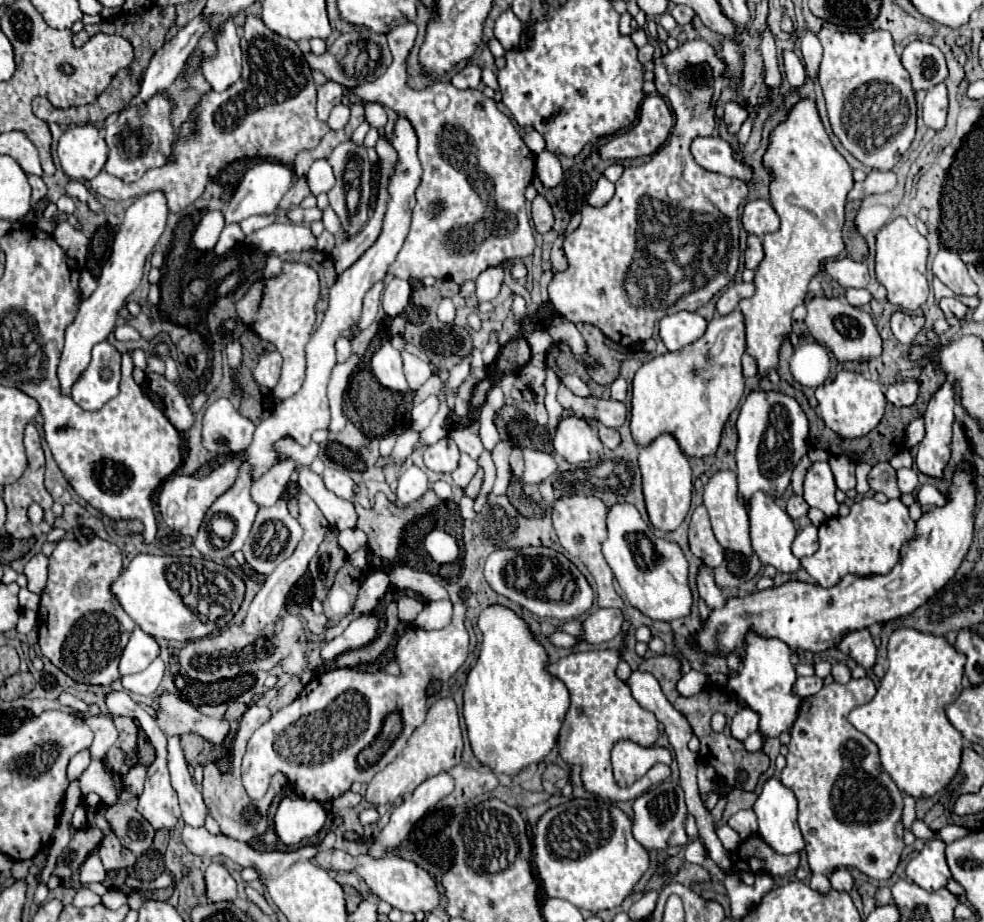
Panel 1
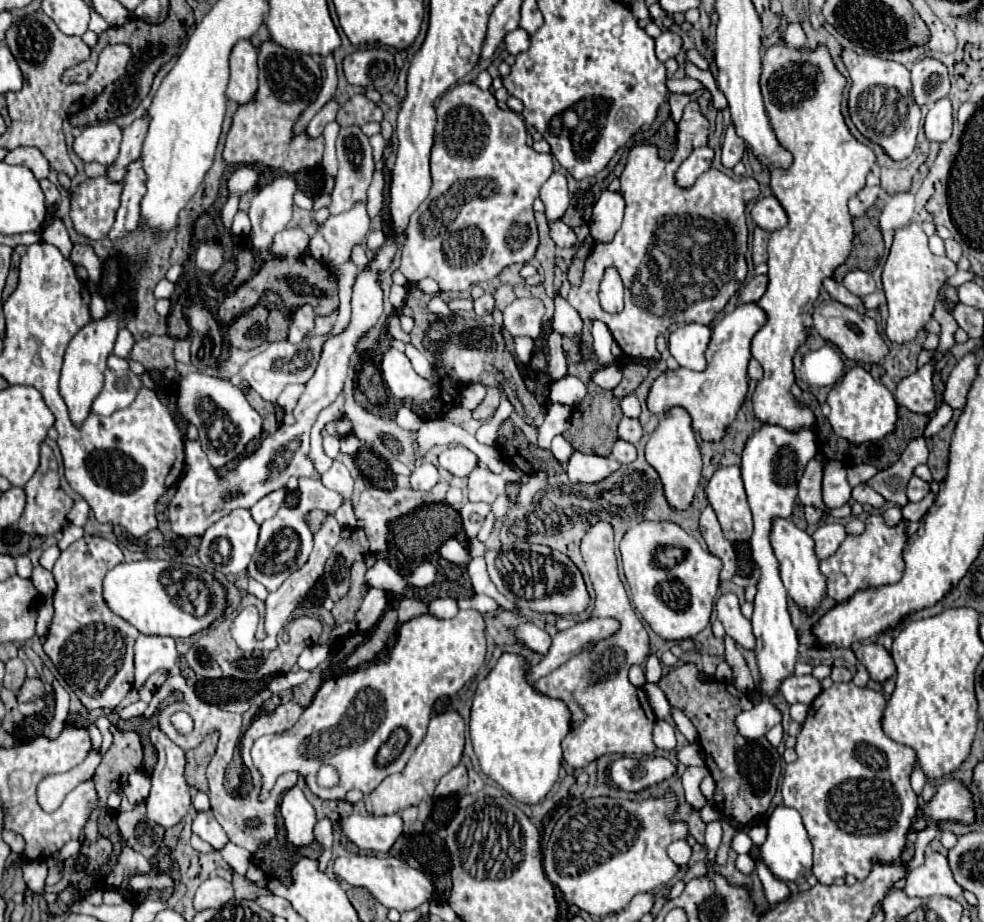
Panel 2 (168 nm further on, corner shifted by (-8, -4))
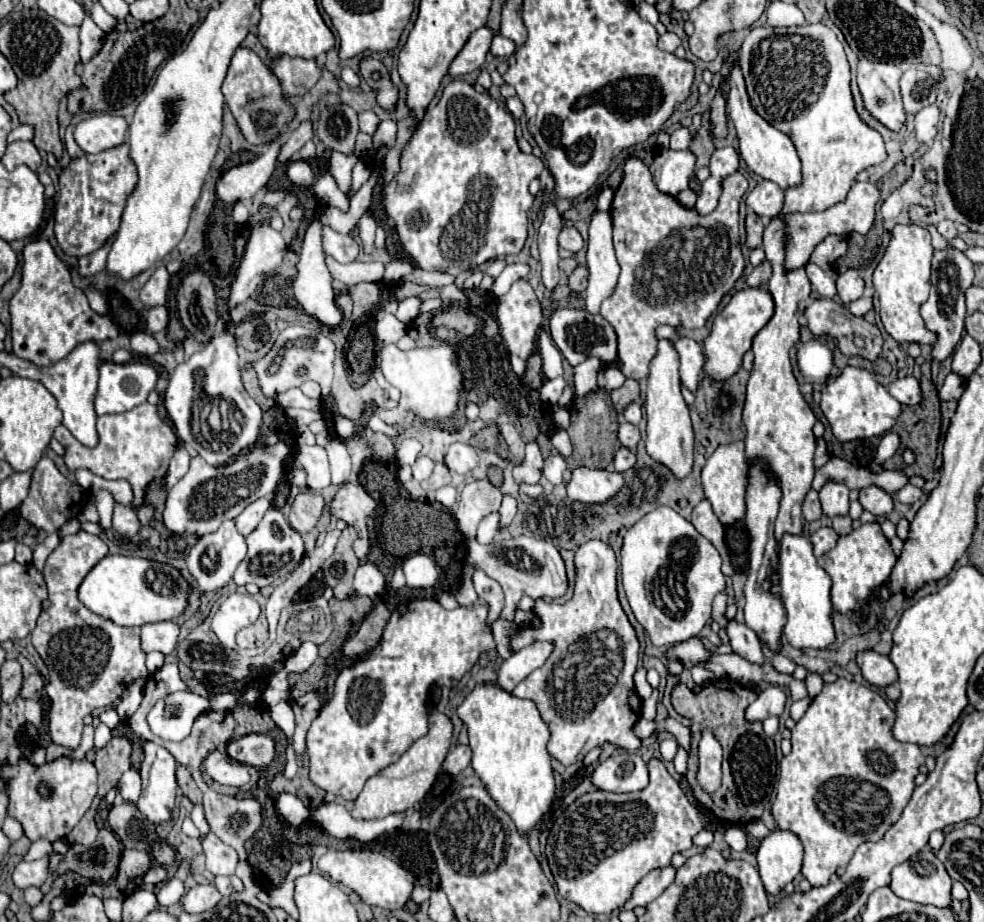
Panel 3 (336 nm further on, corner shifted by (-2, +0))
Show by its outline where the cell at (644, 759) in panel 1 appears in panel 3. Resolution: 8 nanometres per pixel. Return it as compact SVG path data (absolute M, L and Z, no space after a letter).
M617 753L595 767L591 783L601 791L611 793L641 791L649 783L647 763L635 753Z

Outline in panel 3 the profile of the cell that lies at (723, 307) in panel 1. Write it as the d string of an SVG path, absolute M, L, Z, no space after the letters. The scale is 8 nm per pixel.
M765 259L761 265L757 265L749 275L747 275L747 285L751 287L763 287L771 277L771 263Z

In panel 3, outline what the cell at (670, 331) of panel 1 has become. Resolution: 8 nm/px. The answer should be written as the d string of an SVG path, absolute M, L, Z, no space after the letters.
M681 337L675 341L675 349L681 359L681 385L691 393L697 393L701 385L701 373L705 365L703 349L689 337Z

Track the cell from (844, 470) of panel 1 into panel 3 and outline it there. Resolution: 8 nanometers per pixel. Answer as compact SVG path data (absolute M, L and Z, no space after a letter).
M869 485L861 489L859 501L867 511L871 511L877 517L887 517L893 511L893 497L883 489L879 489L877 485Z

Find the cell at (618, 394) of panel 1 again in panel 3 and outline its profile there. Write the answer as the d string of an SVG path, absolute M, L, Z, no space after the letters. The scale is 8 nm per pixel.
M631 403L631 405L625 409L623 419L625 419L627 423L639 425L639 421L641 421L641 405L639 405L639 403Z

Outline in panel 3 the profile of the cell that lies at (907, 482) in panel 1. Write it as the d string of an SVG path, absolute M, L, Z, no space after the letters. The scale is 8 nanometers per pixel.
M907 483L899 493L897 493L897 501L899 503L907 503L907 505L913 505L915 501L919 501L923 495L923 491L911 483Z

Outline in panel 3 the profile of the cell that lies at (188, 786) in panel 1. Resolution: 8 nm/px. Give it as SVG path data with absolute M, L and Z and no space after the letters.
M209 833L201 845L207 857L207 871L211 871L213 875L233 875L235 873L235 867L239 863L235 849L219 841L215 833Z

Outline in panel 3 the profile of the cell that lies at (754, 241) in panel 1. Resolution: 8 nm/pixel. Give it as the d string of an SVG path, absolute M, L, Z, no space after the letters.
M751 211L745 219L745 227L747 227L747 247L749 249L761 247L761 237L763 237L763 229L765 229L763 219Z

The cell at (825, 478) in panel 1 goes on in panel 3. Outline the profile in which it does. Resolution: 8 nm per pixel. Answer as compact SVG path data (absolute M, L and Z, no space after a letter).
M829 481L819 491L819 499L821 499L821 505L823 505L823 513L829 519L849 513L849 489L845 485L835 485L835 483Z

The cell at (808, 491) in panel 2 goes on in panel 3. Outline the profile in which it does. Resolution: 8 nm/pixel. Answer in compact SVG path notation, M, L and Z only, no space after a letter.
M835 517L833 519L833 529L837 535L849 535L853 531L853 525L851 525L851 517Z

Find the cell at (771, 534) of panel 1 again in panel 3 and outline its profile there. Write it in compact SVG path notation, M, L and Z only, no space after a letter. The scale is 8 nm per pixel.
M783 535L781 541L781 601L787 611L783 633L795 649L827 649L835 643L831 579L817 565L811 543L803 535Z

